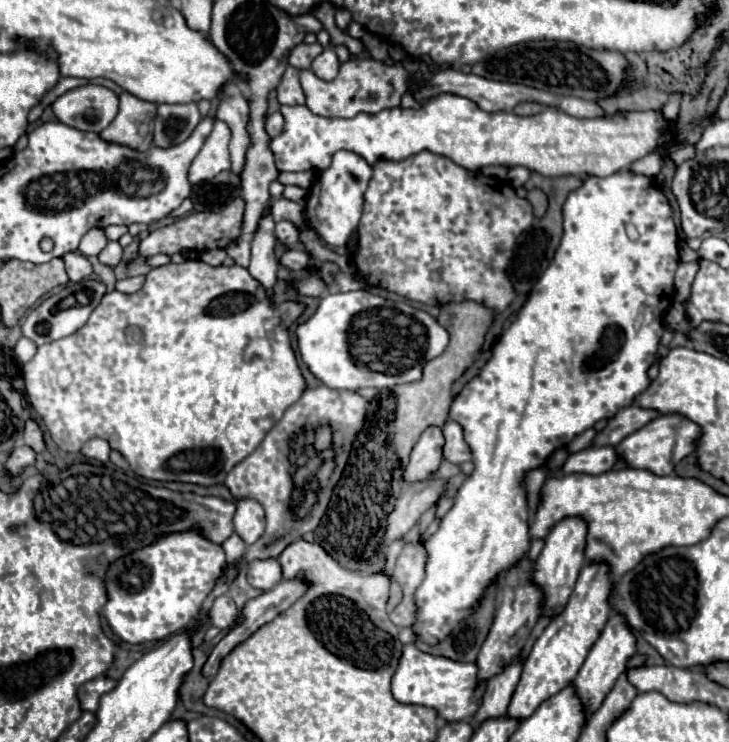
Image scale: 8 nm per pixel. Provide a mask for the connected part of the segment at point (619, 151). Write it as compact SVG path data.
M440 93L438 97L426 101L420 109L394 107L394 109L382 109L378 113L358 113L352 119L320 117L320 115L314 115L306 105L296 105L296 107L282 105L280 113L284 117L284 129L278 137L270 139L270 151L274 155L274 163L278 171L322 171L330 165L332 155L340 149L362 155L370 165L376 163L378 159L402 161L414 153L430 151L436 155L444 155L470 171L476 171L484 165L508 165L508 167L522 165L546 177L560 177L560 175L608 177L616 171L630 167L634 161L642 159L650 151L660 151L662 155L670 155L676 165L694 157L694 145L676 145L676 143L670 145L670 135L674 127L670 127L670 133L666 137L660 137L664 123L662 123L660 113L656 111L642 111L642 113L628 113L628 115L614 113L614 115L598 117L598 119L576 119L554 107L546 107L538 115L518 117L508 111L486 113L478 109L474 101L466 97L452 95L452 93Z

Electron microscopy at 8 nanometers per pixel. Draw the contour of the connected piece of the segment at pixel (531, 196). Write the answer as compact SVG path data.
M530 189L528 195L526 195L526 199L532 203L532 207L534 207L534 215L536 215L536 217L542 217L542 215L546 213L548 199L546 199L546 195L544 195L540 189Z

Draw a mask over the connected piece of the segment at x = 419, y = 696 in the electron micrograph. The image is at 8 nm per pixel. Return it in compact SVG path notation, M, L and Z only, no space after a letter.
M404 645L400 665L392 677L392 693L396 701L432 707L446 721L472 719L478 711L478 705L482 703L482 695L486 691L484 687L486 681L478 679L476 663L450 661L448 657L424 653L416 645Z

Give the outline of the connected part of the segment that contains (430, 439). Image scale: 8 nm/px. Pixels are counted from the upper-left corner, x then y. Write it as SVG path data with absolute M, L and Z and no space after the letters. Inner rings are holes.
M428 427L410 455L410 463L404 471L404 479L408 483L428 479L442 463L442 445L444 445L442 427Z

